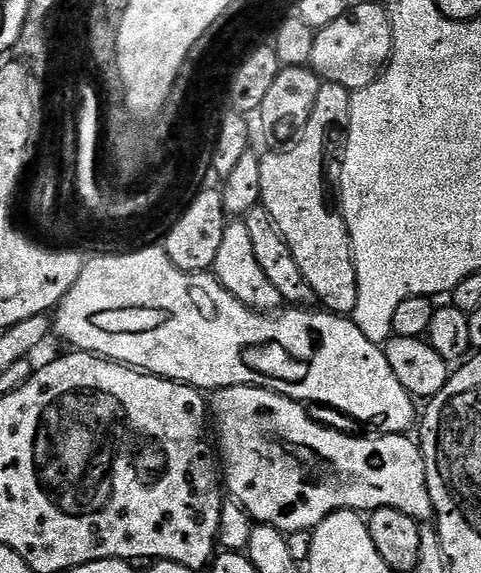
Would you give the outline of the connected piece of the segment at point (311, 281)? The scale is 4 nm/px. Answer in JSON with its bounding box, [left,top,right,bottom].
[260,82,356,316]

